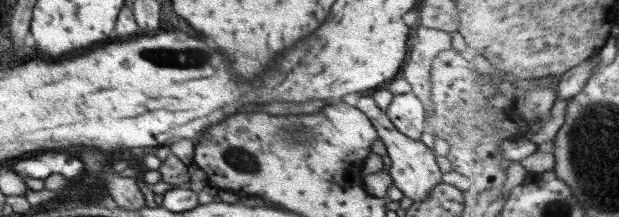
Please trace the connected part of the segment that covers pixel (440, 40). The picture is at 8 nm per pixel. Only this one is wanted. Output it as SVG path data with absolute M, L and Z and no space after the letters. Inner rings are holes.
M418 24L417 42L411 46L411 56L403 68L404 79L412 86L412 92L423 102L424 112L431 112L430 66L440 52L457 46L457 37L435 28Z

